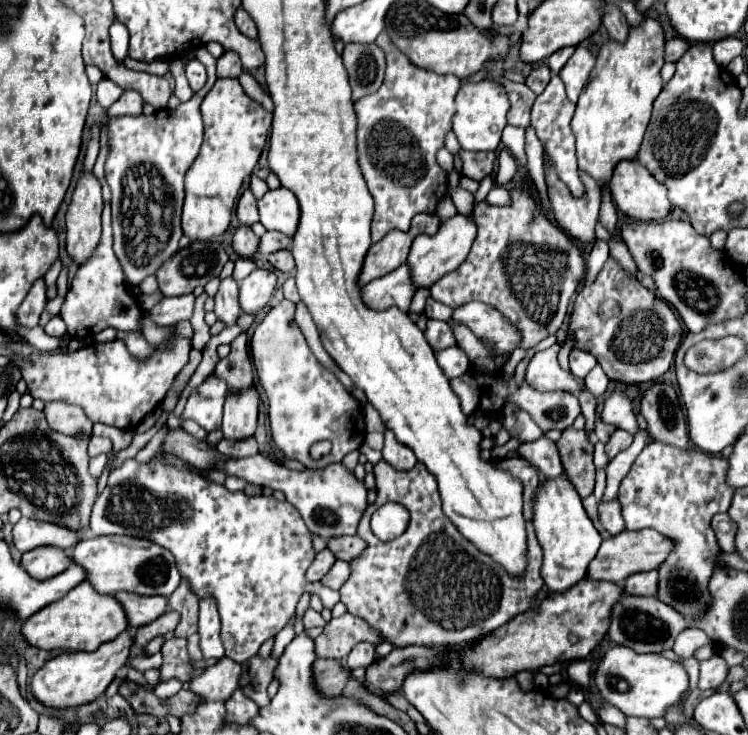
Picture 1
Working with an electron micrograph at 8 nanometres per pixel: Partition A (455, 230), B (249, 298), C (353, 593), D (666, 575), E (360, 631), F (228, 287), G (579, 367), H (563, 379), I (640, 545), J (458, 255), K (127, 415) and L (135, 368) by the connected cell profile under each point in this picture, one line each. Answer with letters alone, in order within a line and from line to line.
A J
B
C
D
E
F
G
H
I
K L

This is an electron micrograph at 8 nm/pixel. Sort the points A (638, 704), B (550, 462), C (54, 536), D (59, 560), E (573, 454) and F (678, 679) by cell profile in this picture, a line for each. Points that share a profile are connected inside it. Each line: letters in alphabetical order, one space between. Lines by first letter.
A F
B
C
D
E

